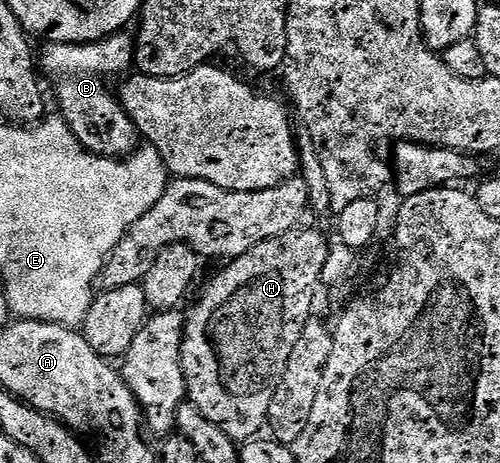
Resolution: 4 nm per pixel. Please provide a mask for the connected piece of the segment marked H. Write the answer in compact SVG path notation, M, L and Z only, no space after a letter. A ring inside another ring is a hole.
M294 228L250 247L246 255L234 257L223 266L224 270L204 289L196 301L192 314L184 323L184 338L180 348L180 362L184 383L188 388L187 400L210 423L214 423L230 440L247 443L257 436L259 429L268 424L270 403L282 375L286 375L286 363L298 344L302 327L314 315L316 292L322 289L322 267L326 267L329 238L320 237L321 230Z

